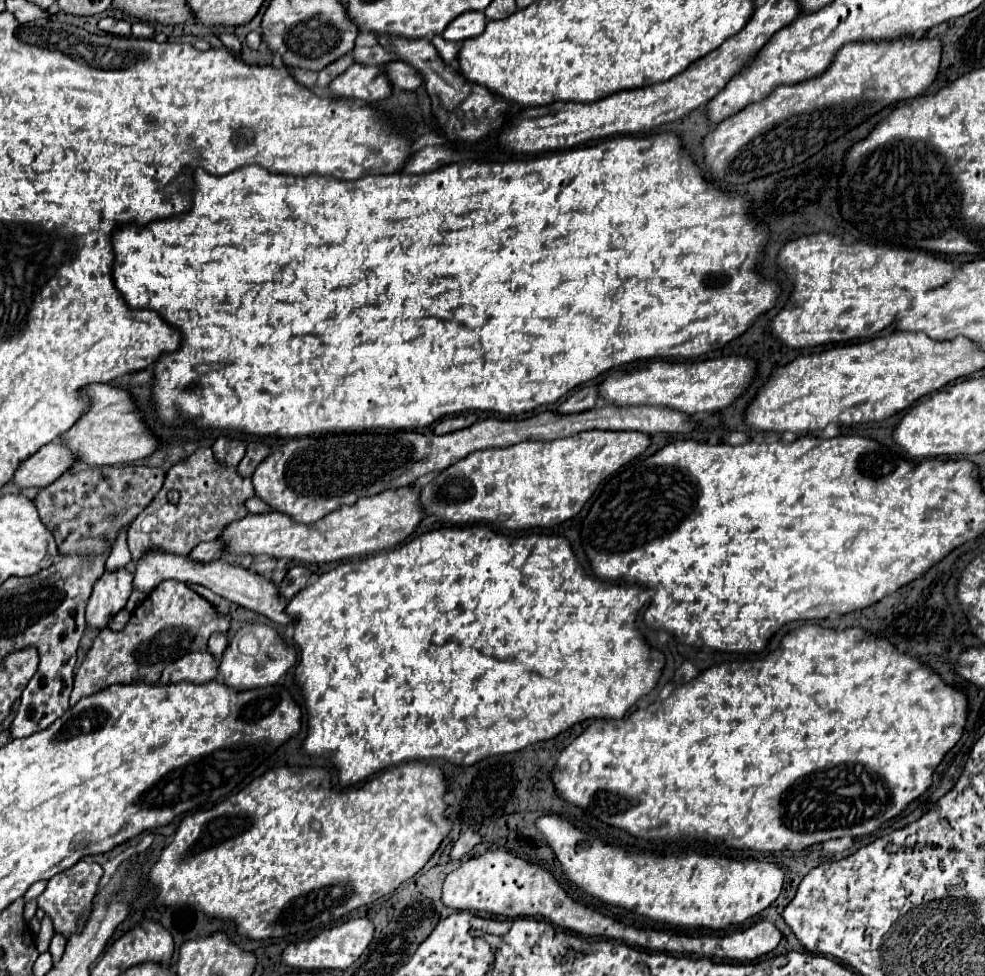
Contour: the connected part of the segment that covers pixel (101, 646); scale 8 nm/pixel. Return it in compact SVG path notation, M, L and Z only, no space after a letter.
M164 580L150 596L132 612L132 618L120 632L104 628L92 642L82 666L74 676L74 690L70 696L70 706L80 698L92 696L110 684L130 684L144 682L156 684L162 670L182 658L188 652L206 650L208 638L214 632L228 632L230 618L218 616L216 610L184 582Z

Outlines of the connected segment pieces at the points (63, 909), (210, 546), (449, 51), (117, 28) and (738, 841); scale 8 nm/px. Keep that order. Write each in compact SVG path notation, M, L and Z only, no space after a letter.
M80 860L78 864L74 864L72 868L68 868L62 874L56 874L50 882L48 888L44 890L44 894L38 896L38 906L52 918L54 928L64 934L66 938L74 934L74 930L78 930L82 926L82 920L86 914L90 914L90 904L94 894L98 892L98 882L102 878L102 866L92 862L88 864L86 860Z
M218 540L206 542L206 544L198 544L198 546L190 552L190 558L196 560L196 562L214 560L214 558L218 558L220 552L222 552L222 544L224 544L224 542L218 542Z
M434 36L432 38L432 44L438 50L438 56L442 56L442 60L446 60L446 64L454 64L456 62L458 52L460 52L460 44L448 42L442 36Z
M108 16L98 22L98 28L102 32L114 34L114 36L130 36L130 22L126 22L126 20L118 20L118 18Z
M804 624L786 634L780 646L762 660L734 660L712 666L698 678L676 688L666 700L655 702L646 709L622 720L602 720L590 724L564 752L552 772L556 792L562 800L590 810L596 818L626 830L640 838L706 838L742 850L804 850L812 844L842 836L868 836L886 820L898 816L912 800L922 796L932 786L932 774L944 760L946 752L960 740L968 718L968 698L964 692L948 686L934 670L920 664L916 658L900 654L886 638L874 638L862 628L828 630L816 624Z

